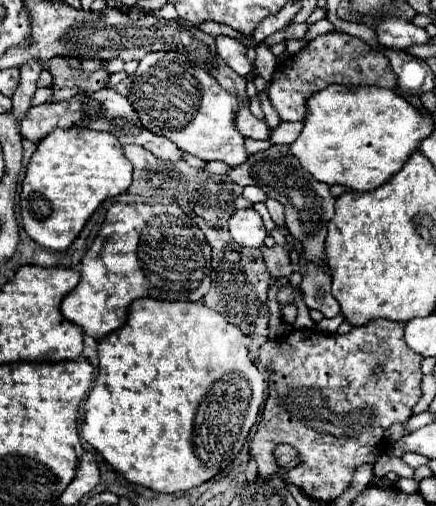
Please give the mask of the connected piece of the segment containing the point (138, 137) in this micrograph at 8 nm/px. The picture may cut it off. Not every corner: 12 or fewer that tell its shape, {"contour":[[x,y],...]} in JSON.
{"contour":[[112,88],[32,106],[20,134],[40,142],[54,128],[86,126],[180,160],[168,138],[146,130]]}

